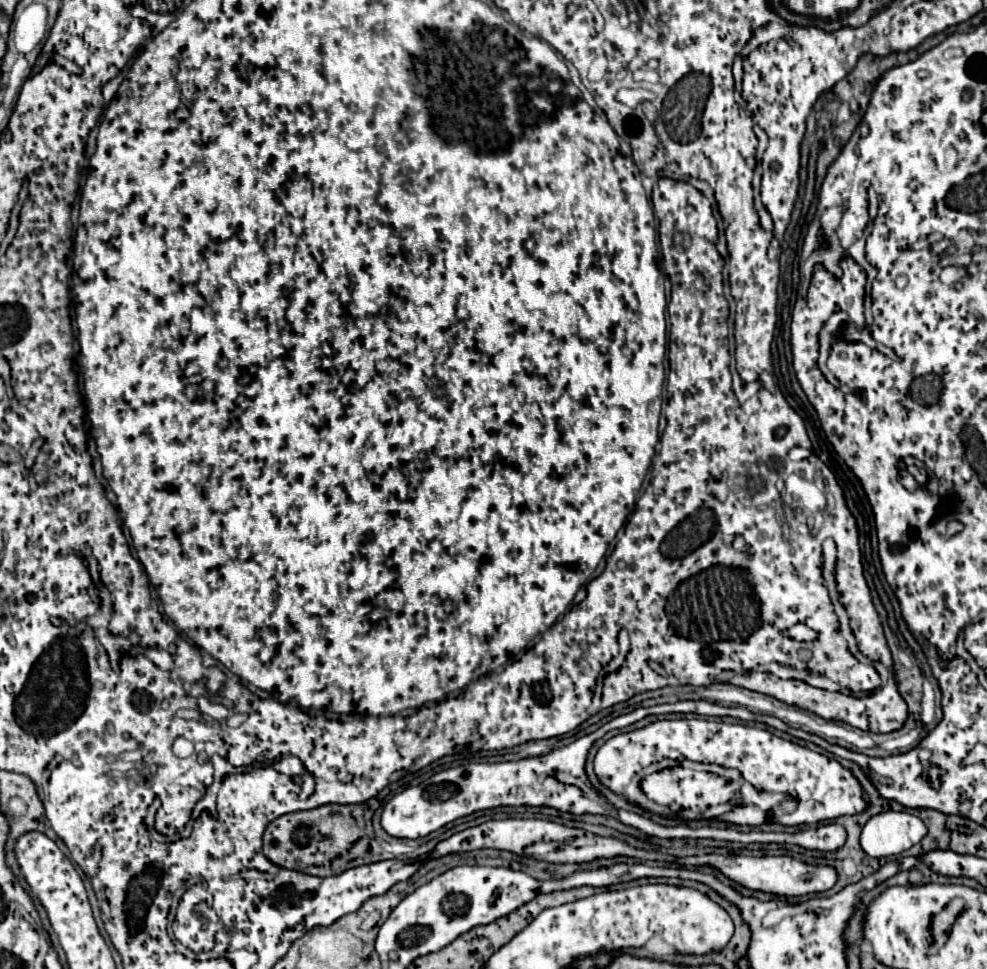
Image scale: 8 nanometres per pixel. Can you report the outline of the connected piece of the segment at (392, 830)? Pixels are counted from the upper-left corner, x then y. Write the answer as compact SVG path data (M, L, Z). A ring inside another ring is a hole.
M685 700L678 701L676 704L655 705L652 708L636 708L634 712L624 714L624 716L618 716L618 718L610 720L608 724L604 724L602 728L598 728L596 732L592 732L588 736L582 736L582 738L578 738L576 742L572 742L572 744L568 744L564 748L552 750L546 756L496 763L471 761L466 765L459 765L450 767L448 770L442 770L442 772L434 774L432 778L428 778L426 782L422 782L418 786L410 786L404 792L396 794L384 806L384 812L382 812L382 828L390 836L416 840L416 838L428 836L430 832L446 826L448 822L452 822L456 818L462 818L462 816L468 816L472 812L486 810L486 808L496 808L496 806L522 806L522 804L526 804L526 806L550 806L550 808L556 808L556 810L562 810L562 812L572 812L572 814L591 813L607 815L607 807L610 803L604 797L598 796L599 793L590 786L590 782L586 778L586 772L584 772L584 764L586 764L588 750L606 732L610 732L614 728L626 728L626 726L630 726L630 724L634 724L634 722L638 722L638 720L650 716L650 714L734 716L734 718L740 718L744 722L758 720L758 722L764 722L764 724L768 724L768 726L772 726L776 730L782 730L782 732L786 732L790 736L796 736L796 738L814 742L816 746L828 750L830 754L840 756L840 758L846 758L846 760L852 760L852 762L858 764L858 752L846 750L842 746L832 746L830 742L826 742L826 740L822 740L822 738L818 738L814 734L808 734L804 730L792 728L792 726L784 724L782 720L778 720L774 716L752 714L746 708L726 708L726 706L720 706L720 704L714 704L714 702L706 700Z

